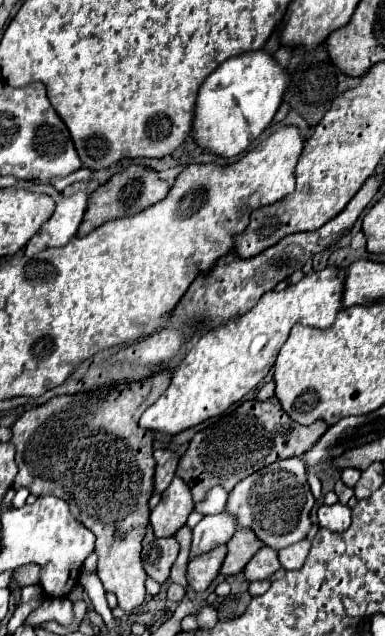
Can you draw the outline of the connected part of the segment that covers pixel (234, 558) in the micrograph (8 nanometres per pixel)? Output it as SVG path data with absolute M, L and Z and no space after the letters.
M238 528L232 540L228 542L228 556L220 568L220 574L230 576L244 570L244 566L250 562L250 558L262 548L264 544L256 538L256 534L248 528Z

